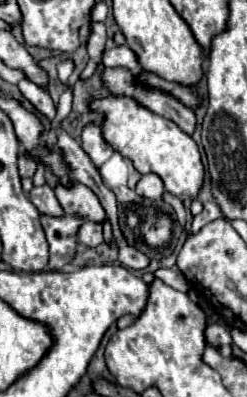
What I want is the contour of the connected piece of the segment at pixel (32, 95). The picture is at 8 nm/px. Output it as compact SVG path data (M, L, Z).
M23 79L23 81L19 83L19 89L21 89L21 93L25 95L25 99L29 99L47 119L53 119L53 117L55 117L55 103L53 103L51 95L49 95L43 87L35 85L35 83L29 81L29 79Z

